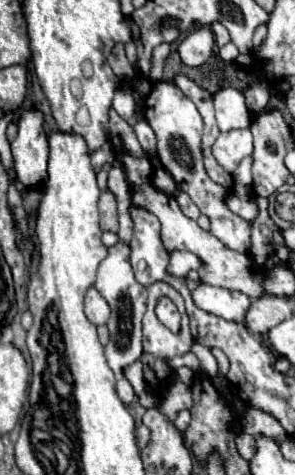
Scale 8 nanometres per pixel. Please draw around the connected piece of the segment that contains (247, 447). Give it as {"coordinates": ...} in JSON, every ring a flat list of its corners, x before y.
{"coordinates":[[240,433,236,437,236,449,244,459,250,459,254,455,254,437,248,433]]}

